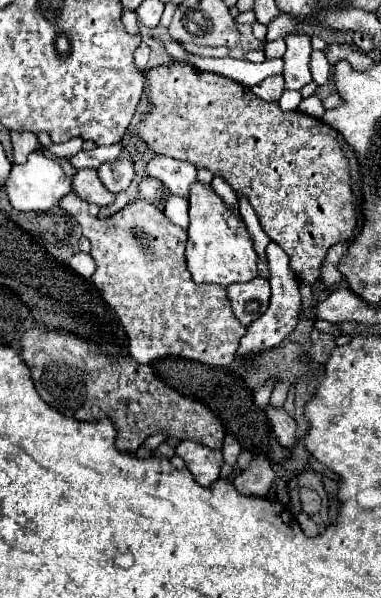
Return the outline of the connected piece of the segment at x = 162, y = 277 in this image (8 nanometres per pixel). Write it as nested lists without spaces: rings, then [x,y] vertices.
[[[75,192],[67,194],[59,206],[77,218],[83,236],[91,242],[91,256],[97,264],[93,284],[101,292],[103,300],[117,312],[127,336],[129,354],[139,364],[151,364],[165,356],[181,356],[211,366],[229,366],[237,354],[245,326],[235,318],[227,288],[223,286],[199,286],[191,280],[185,262],[185,238],[187,234],[173,224],[155,204],[147,200],[133,200],[123,210],[107,218],[93,218],[87,212],[87,202]]]

